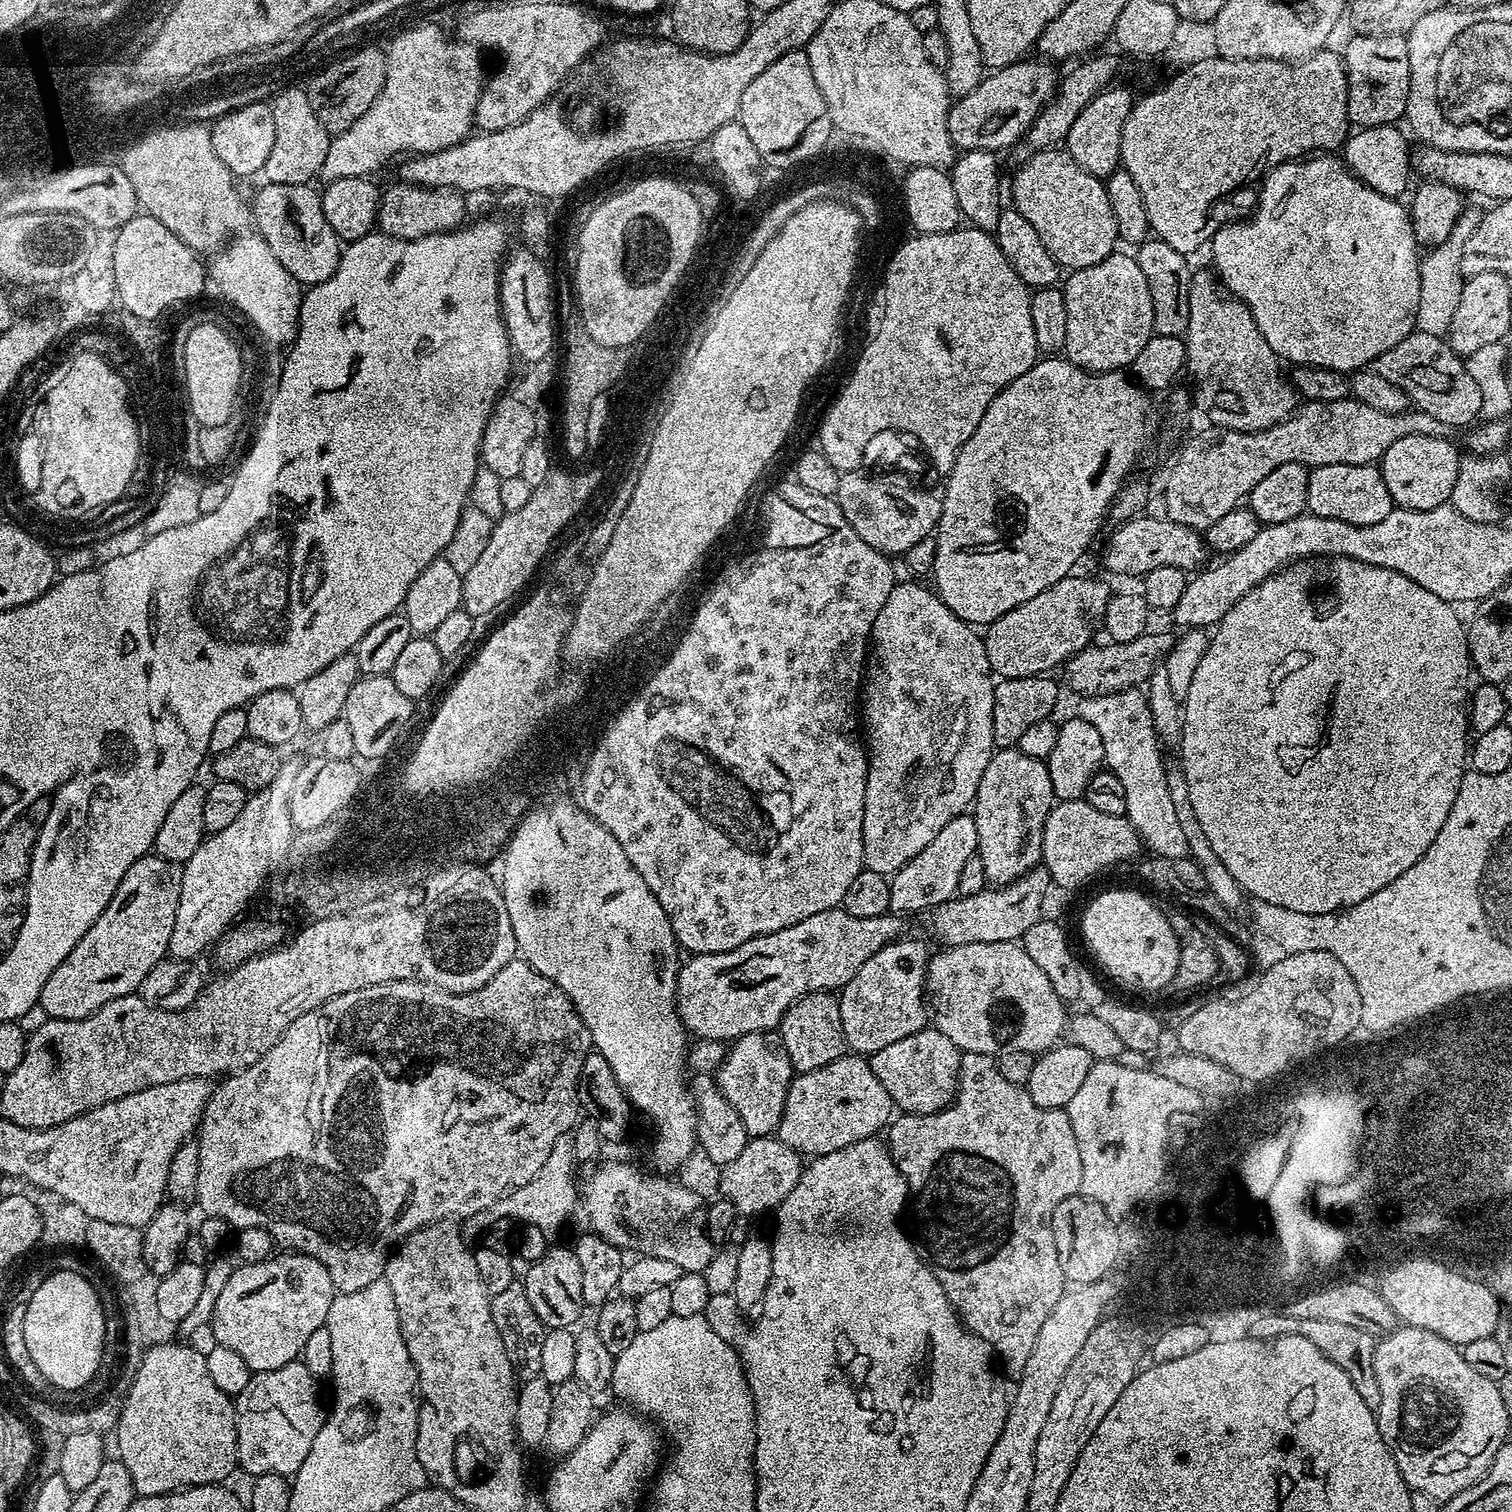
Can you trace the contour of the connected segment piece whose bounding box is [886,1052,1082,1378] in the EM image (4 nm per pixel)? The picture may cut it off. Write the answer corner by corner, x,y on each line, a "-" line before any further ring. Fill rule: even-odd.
965,1052
960,1058
960,1086
956,1099
947,1108
934,1114
897,1115
891,1121
887,1132
886,1146
892,1153
892,1160
904,1175
904,1181
908,1184
910,1208
916,1211
916,1232
924,1239
923,1251
926,1253
926,1260
932,1273
936,1275
946,1298
956,1309
956,1315
963,1319
964,1327
969,1328
974,1335
981,1336
990,1345
999,1363
1000,1360
1004,1363
1005,1370
1012,1375
1012,1378
1019,1377
1026,1366
1026,1358
1030,1358
1030,1350
1034,1350
1034,1338
1038,1338
1038,1330
1042,1330
1040,1321
1050,1314
1050,1310
1054,1310
1054,1306
1058,1306
1066,1291
1062,1266
1058,1266
1058,1250
1054,1246
1052,1215
1058,1202
1077,1195
1082,1186
1082,1154
1078,1154
1078,1141
1074,1139
1074,1126
1070,1126
1067,1111
1062,1108
1038,1106
1034,1098
1030,1098
1027,1087
1006,1082
1006,1078
1002,1078
993,1057
977,1052

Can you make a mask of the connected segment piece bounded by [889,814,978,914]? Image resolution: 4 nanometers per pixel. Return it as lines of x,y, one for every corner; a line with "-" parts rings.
971,814
955,816
942,826
938,838
922,850
906,866
902,866
891,877
891,888
889,890
889,909
896,914
904,912
927,913
928,909
936,908
940,904
948,904
958,893
958,878
966,867
966,862
977,855
978,830
976,829
976,818

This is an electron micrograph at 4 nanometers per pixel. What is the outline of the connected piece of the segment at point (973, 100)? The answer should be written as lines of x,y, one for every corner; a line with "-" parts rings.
1020,58
1017,62
1010,62
1005,68
989,71
984,81
970,94
959,97
948,109
948,133
957,149
980,149
986,152
999,153
999,148
1008,148
1020,139
1029,135
1031,126
1040,117
1041,112
1048,108
1050,101
1058,92
1058,76
1051,68
1053,65
1047,59

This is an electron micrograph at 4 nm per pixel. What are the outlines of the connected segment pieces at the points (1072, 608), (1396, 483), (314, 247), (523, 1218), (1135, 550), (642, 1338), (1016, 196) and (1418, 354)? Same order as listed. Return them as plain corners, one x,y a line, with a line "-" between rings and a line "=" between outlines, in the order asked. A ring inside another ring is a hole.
1076,575
1063,576
1042,594
1034,594
1022,606
1014,606
1014,610
987,625
982,639
986,658
997,677
1013,680
1051,673
1051,668
1059,669
1069,656
1093,643
1092,631
1104,619
1110,589
1100,580
=
1412,436
1400,438
1386,450
1378,467
1384,476
1386,490
1392,495
1393,505
1410,510
1434,510
1451,501
1461,457
1451,442
1442,437
=
265,183
264,189
251,201
252,212
256,215
255,231
264,237
267,246
274,252
278,262
299,280
301,285
311,286
326,282
340,261
342,241
330,230
330,222
326,222
326,214
322,214
320,192
308,184
270,184
=
571,1135
558,1138
554,1142
554,1150
550,1150
550,1158
542,1166
540,1173
533,1180
526,1182
526,1186
518,1186
512,1192
507,1192
502,1199
494,1202
494,1206
486,1206
486,1210
478,1210
478,1214
465,1216
462,1220
462,1231
464,1239
469,1242
479,1241
498,1218
514,1220
521,1225
529,1224
549,1238
556,1238
560,1232
560,1227
572,1216
572,1211
578,1208
578,1188
576,1192
576,1182
574,1172
578,1167
578,1161
574,1154
=
1144,515
1123,521
1119,525
1120,529
1109,538
1108,549
1104,552
1104,564
1110,571
1117,572
1120,576
1143,578
1150,570
1158,570
1158,566
1196,570
1205,563
1203,560
1210,552
1206,547
1205,537
1199,531
1167,518
1159,516
1159,520
1156,516
=
672,1315
670,1318
666,1318
666,1322
660,1323
655,1330
638,1332
630,1346
622,1353
614,1356
612,1381
616,1384
616,1392
620,1392
620,1396
632,1400
632,1404
640,1404
640,1408
644,1408
644,1412
652,1412
652,1416
664,1416
664,1420
668,1424
668,1432
671,1432
672,1440
676,1440
676,1448
680,1448
680,1452
676,1452
676,1456
672,1460
672,1468
664,1475
664,1483
661,1483
658,1490
662,1490
678,1506
690,1506
690,1508
756,1508
756,1476
749,1465
749,1455
752,1453
752,1448
748,1440
752,1414
749,1395
752,1391
748,1385
748,1379
744,1376
744,1367
740,1364
739,1356
727,1342
718,1338
718,1334
714,1334
708,1320
704,1319
703,1316
=
1041,147
1017,170
1012,180
1010,204
1038,230
1038,238
1042,238
1046,250
1050,250
1061,269
1094,266
1094,262
1102,262
1102,258
1117,251
1118,222
1114,222
1105,181
1074,162
1063,147
=
1414,330
1402,338
1398,346
1376,359
1374,371
1382,374
1390,386
1402,390
1413,409
1438,418
1452,430
1477,423
1482,410
1482,390
1478,390
1478,382
1470,374
1467,363
1449,346
1444,336

